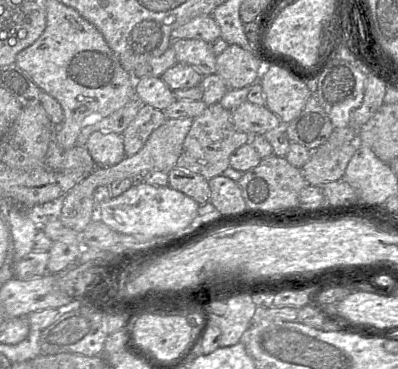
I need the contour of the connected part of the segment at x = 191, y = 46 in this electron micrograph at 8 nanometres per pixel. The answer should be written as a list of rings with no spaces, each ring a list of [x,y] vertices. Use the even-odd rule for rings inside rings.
[[[177,39],[172,41],[177,62],[194,67],[202,76],[215,74],[216,58],[210,44],[199,39]]]

